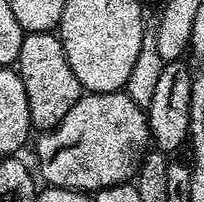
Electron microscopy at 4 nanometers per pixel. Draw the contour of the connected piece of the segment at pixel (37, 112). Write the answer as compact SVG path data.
M32 31L24 34L17 70L25 85L32 128L39 133L52 131L63 120L65 113L73 109L81 94L79 82L65 57L63 42L59 40L58 34L50 31Z

